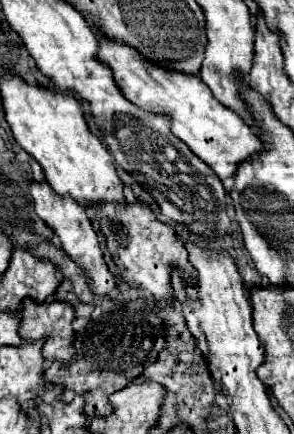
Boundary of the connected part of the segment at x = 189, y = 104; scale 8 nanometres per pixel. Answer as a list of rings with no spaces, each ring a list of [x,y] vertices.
[[[100,32],[98,36],[100,36],[98,60],[106,62],[112,68],[116,84],[120,86],[122,94],[138,108],[144,108],[154,114],[168,114],[172,118],[172,132],[200,160],[204,160],[218,174],[220,180],[232,178],[236,168],[246,158],[260,154],[264,150],[260,136],[256,136],[254,130],[238,114],[222,106],[198,76],[156,68],[152,62],[144,60],[144,56],[132,52],[132,48],[128,48],[126,44],[112,42]]]

